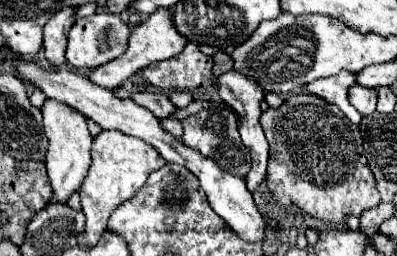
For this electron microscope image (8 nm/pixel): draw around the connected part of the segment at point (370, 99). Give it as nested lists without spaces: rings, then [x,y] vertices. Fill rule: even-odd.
[[[353,85],[353,87],[349,89],[349,101],[351,101],[351,105],[353,105],[361,115],[375,113],[377,91],[375,91],[375,89],[367,89],[367,87],[363,87],[363,85]]]

